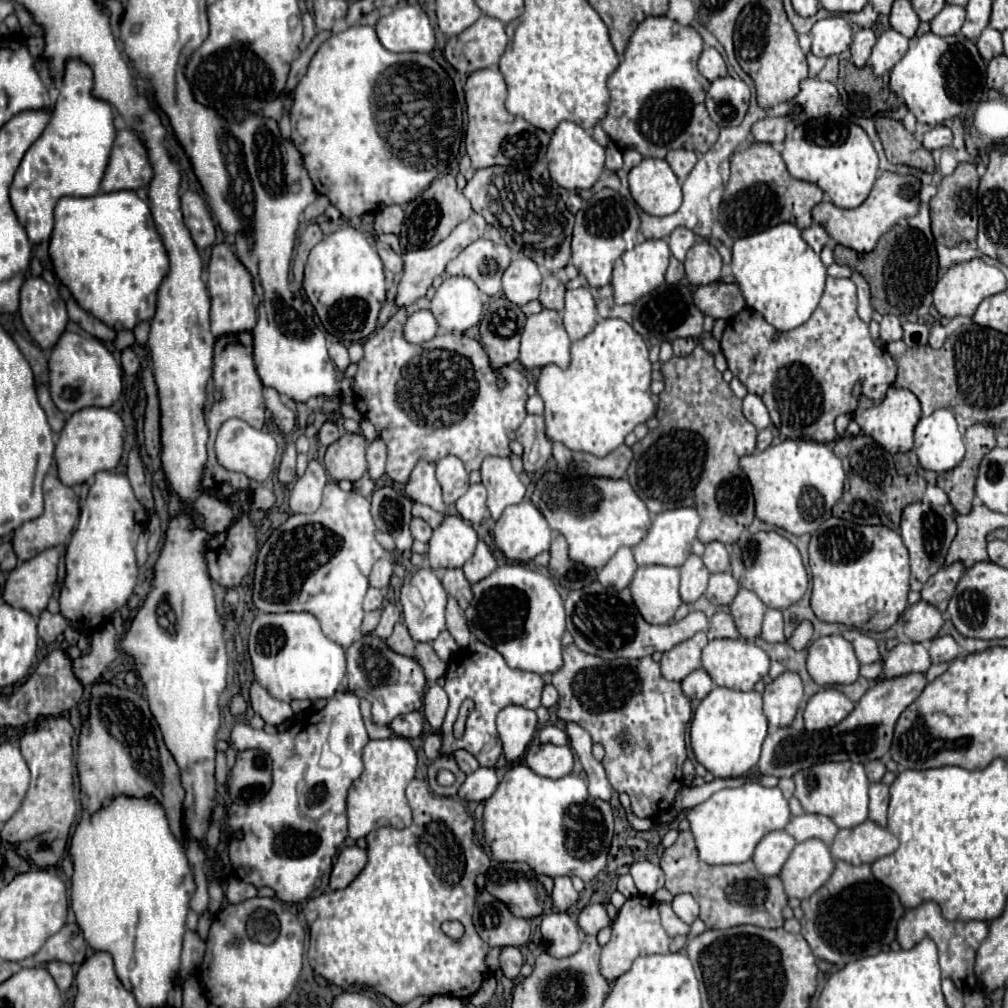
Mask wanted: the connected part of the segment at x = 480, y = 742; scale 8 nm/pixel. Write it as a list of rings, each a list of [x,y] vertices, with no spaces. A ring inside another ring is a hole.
[[[473,638],[467,648],[461,648],[449,660],[449,668],[447,668],[445,692],[449,696],[449,710],[447,710],[447,718],[445,718],[443,728],[441,728],[441,740],[443,740],[445,756],[437,758],[429,766],[429,774],[427,774],[429,776],[429,786],[433,788],[433,792],[439,794],[439,796],[457,796],[457,790],[465,780],[465,774],[457,768],[457,764],[453,760],[453,752],[457,748],[465,748],[467,752],[471,752],[481,766],[495,766],[495,762],[499,760],[499,756],[503,752],[503,746],[501,746],[501,740],[499,740],[499,734],[497,734],[497,726],[495,726],[497,712],[501,708],[509,706],[509,704],[519,704],[519,706],[525,706],[525,708],[537,708],[541,704],[543,686],[545,686],[545,682],[539,674],[509,668],[505,658],[495,648],[489,648],[487,644],[481,644],[481,640],[477,640],[477,638]],[[465,698],[475,700],[475,710],[467,718],[467,728],[465,728],[463,738],[455,738],[453,736],[453,722],[455,722],[459,706]],[[439,770],[451,770],[455,774],[455,784],[439,786],[437,784],[437,772]]]

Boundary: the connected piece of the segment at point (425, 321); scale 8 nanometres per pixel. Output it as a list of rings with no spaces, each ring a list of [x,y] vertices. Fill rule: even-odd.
[[[429,310],[413,312],[403,326],[403,336],[409,344],[425,344],[435,334],[437,334],[437,320]]]

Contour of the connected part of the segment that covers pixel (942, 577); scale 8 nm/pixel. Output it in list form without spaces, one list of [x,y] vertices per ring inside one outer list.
[[[953,562],[949,566],[939,568],[925,584],[921,590],[921,598],[933,606],[937,606],[941,612],[947,612],[947,602],[955,592],[955,586],[965,572],[965,564]]]

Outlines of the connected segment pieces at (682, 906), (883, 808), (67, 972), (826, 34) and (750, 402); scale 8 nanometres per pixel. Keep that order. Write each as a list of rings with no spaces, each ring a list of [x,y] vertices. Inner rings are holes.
[[[681,894],[681,896],[675,896],[673,902],[673,912],[685,922],[685,924],[691,924],[693,920],[699,918],[699,904],[695,902],[695,898],[691,894]]]
[[[875,782],[869,788],[869,820],[887,826],[887,806],[889,806],[889,786]]]
[[[45,962],[43,966],[53,976],[53,980],[57,982],[57,986],[59,986],[61,992],[65,992],[71,986],[71,982],[73,982],[73,970],[71,970],[69,964],[65,964],[65,962]]]
[[[831,16],[831,18],[819,20],[813,26],[811,38],[813,38],[811,52],[815,56],[827,58],[833,54],[841,54],[851,44],[851,26],[841,16]]]
[[[747,394],[743,398],[743,414],[745,418],[755,424],[757,430],[765,430],[765,428],[771,428],[771,418],[769,418],[769,412],[763,404],[763,400],[757,396],[757,394]]]

